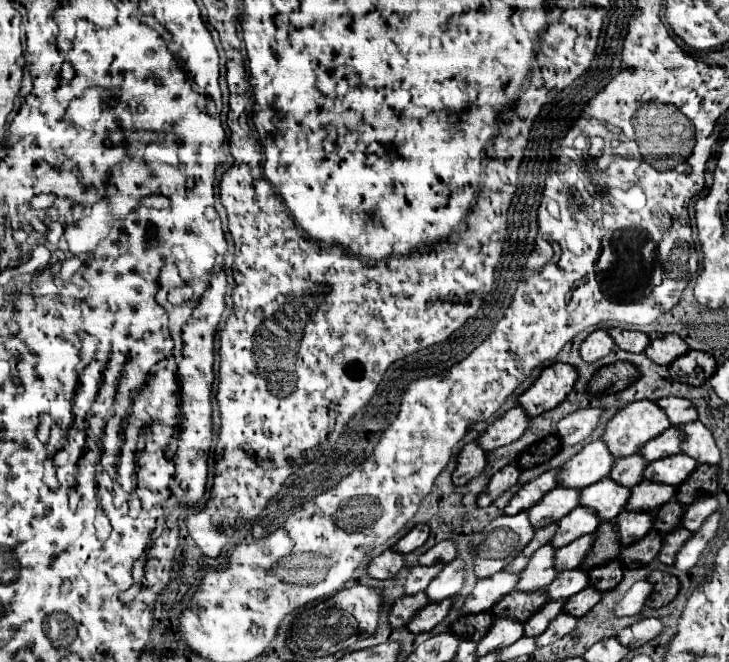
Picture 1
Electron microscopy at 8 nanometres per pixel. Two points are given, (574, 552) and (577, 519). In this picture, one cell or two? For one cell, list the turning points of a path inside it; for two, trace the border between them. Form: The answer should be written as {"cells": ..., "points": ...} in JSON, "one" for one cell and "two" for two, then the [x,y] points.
{"cells":"two","points":[[558,547],[567,546],[568,544],[570,544],[570,542],[574,542],[574,540],[580,538],[580,536],[593,534]]}

